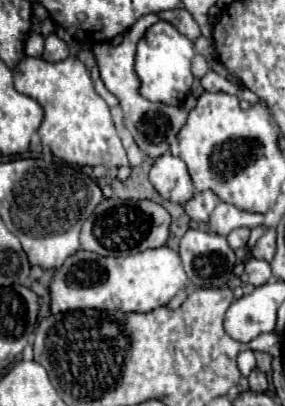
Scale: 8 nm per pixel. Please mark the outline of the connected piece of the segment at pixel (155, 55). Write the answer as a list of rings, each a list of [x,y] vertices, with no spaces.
[[[156,22],[152,24],[146,34],[140,38],[138,42],[138,50],[136,50],[136,74],[140,76],[140,94],[152,102],[162,102],[162,104],[170,104],[170,106],[182,106],[190,86],[192,86],[192,58],[194,58],[194,44],[180,34],[170,22]]]

